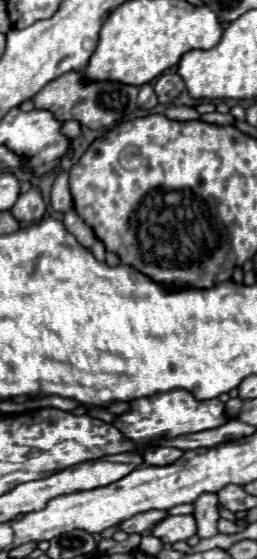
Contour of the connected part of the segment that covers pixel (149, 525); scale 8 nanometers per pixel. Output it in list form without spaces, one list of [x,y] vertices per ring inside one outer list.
[[[148,510],[148,512],[136,514],[136,516],[132,516],[130,520],[122,522],[120,528],[122,528],[124,532],[128,532],[128,534],[132,534],[132,532],[146,534],[146,532],[150,532],[160,520],[164,520],[166,516],[168,516],[166,510]]]

